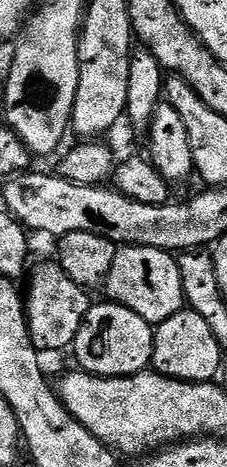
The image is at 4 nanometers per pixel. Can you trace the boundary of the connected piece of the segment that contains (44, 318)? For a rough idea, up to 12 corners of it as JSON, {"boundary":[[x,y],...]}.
{"boundary":[[58,262],[27,273],[24,315],[41,354],[71,349],[89,289]]}

